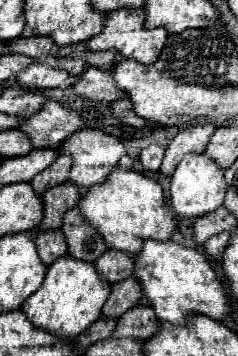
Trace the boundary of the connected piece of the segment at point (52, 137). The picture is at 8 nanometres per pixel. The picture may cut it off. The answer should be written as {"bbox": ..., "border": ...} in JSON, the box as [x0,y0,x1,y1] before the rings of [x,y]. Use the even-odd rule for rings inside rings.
{"bbox":[18,101,84,147],"border":[[[46,101],[38,113],[22,119],[18,129],[30,137],[34,147],[58,147],[72,131],[84,127],[82,117],[76,111],[68,111],[58,101]]]}

